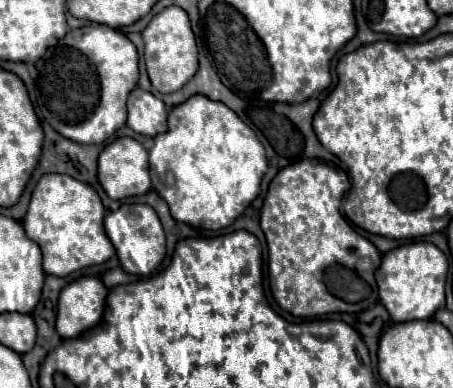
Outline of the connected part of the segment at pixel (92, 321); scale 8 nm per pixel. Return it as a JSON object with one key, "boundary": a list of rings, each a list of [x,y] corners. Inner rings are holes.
{"boundary":[[[92,276],[70,282],[58,300],[56,330],[60,338],[76,338],[82,332],[94,328],[104,312],[106,286]]]}

